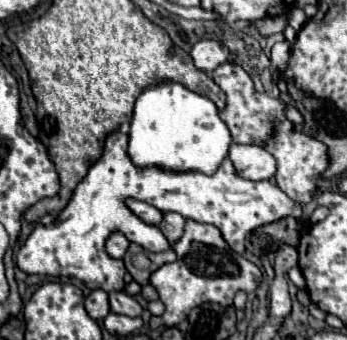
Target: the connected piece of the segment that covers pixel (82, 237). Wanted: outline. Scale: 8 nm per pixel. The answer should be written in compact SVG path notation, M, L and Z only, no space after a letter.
M115 130L105 138L103 154L89 168L87 176L77 184L69 204L55 216L53 224L35 226L27 242L19 248L19 270L41 276L77 278L91 290L123 290L123 276L127 272L125 264L121 258L109 258L109 254L105 254L105 238L109 238L113 230L121 230L121 234L125 234L129 242L137 242L143 250L149 252L165 252L169 248L169 242L161 228L141 222L141 218L137 218L125 206L125 198L137 198L161 212L171 210L179 212L183 218L213 224L223 234L225 242L239 254L245 252L245 236L251 230L285 216L301 218L299 202L293 202L269 180L253 182L241 178L229 158L223 160L213 176L201 172L173 172L159 166L139 168L127 154L127 140L127 134L123 134L121 130Z

